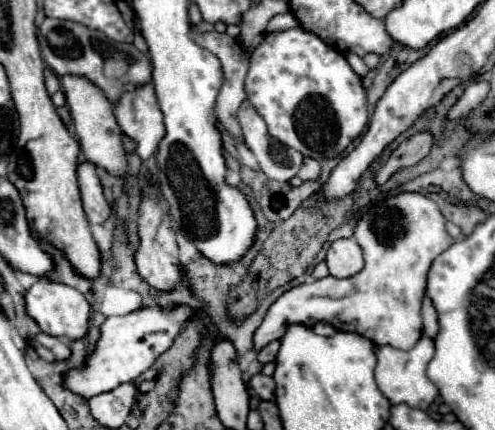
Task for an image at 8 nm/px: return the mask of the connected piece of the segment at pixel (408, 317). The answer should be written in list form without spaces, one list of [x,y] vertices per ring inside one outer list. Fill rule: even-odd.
[[[400,192],[396,196],[378,200],[368,206],[368,210],[360,214],[356,228],[354,228],[354,238],[360,244],[364,252],[364,268],[350,276],[350,278],[320,278],[314,282],[306,282],[300,286],[294,286],[286,290],[266,312],[262,324],[254,332],[254,350],[260,352],[268,342],[280,340],[282,332],[286,330],[286,324],[306,324],[314,326],[316,322],[328,322],[340,332],[356,332],[360,336],[366,336],[374,344],[390,344],[394,348],[412,348],[418,338],[422,336],[422,298],[426,292],[426,276],[436,260],[444,250],[448,250],[456,240],[446,232],[444,228],[446,218],[438,210],[436,202],[426,198],[420,192]]]

